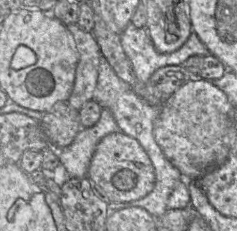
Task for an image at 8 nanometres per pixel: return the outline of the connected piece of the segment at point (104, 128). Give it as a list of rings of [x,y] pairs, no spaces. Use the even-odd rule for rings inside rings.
[[[102,108],[99,120],[91,127],[81,127],[73,142],[57,150],[61,165],[69,177],[86,177],[98,142],[119,127],[107,108]]]

